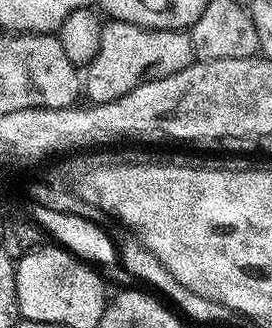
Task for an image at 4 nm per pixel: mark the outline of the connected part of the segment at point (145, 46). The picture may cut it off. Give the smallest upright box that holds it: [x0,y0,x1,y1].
[80,20,172,104]

